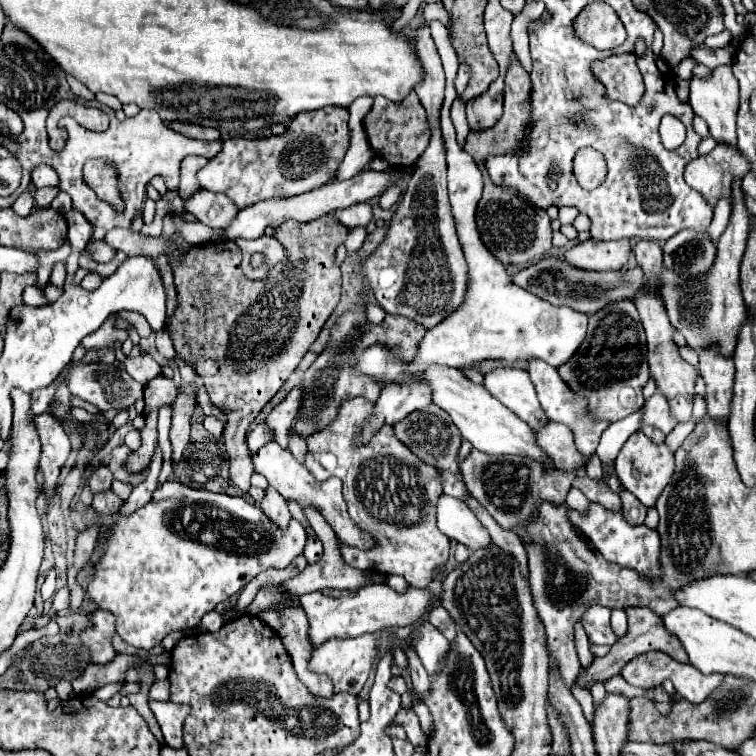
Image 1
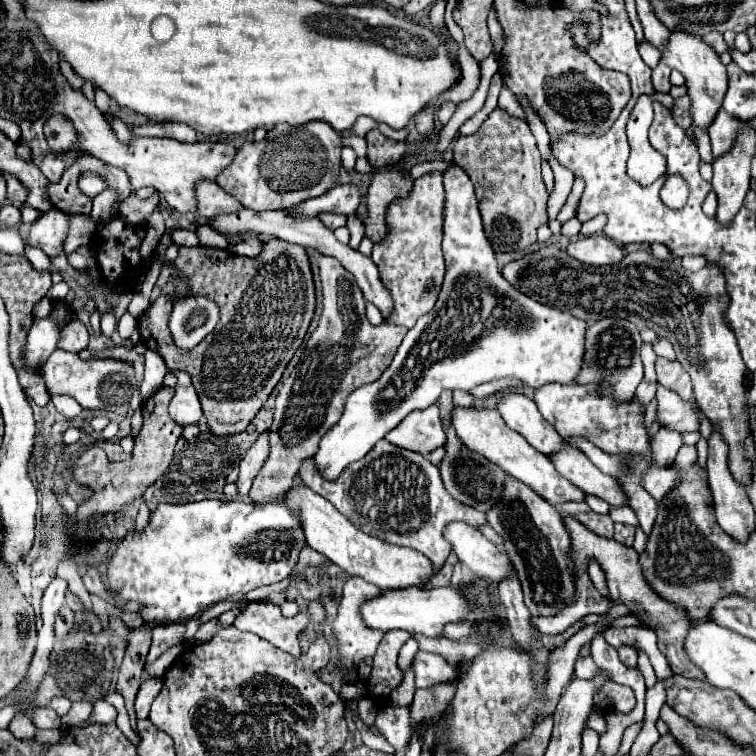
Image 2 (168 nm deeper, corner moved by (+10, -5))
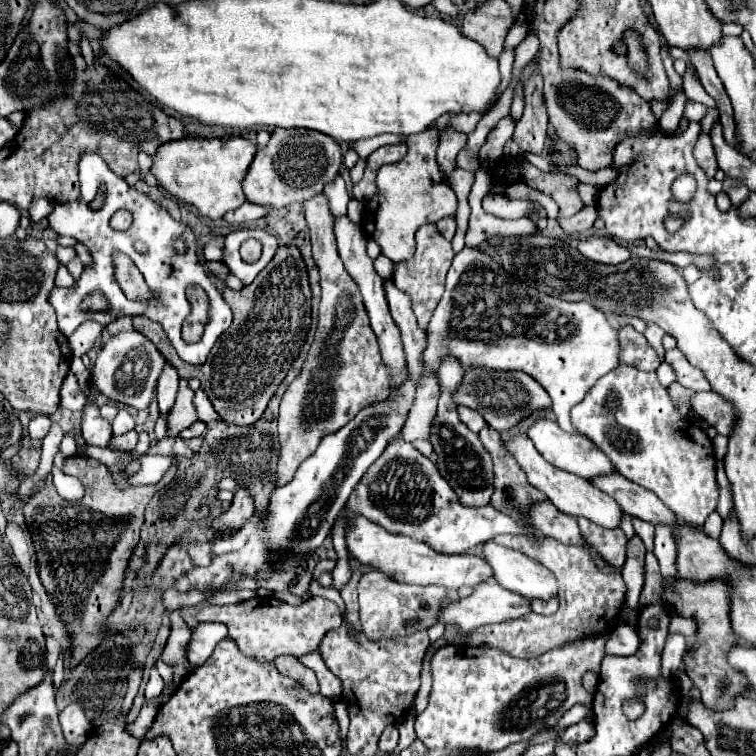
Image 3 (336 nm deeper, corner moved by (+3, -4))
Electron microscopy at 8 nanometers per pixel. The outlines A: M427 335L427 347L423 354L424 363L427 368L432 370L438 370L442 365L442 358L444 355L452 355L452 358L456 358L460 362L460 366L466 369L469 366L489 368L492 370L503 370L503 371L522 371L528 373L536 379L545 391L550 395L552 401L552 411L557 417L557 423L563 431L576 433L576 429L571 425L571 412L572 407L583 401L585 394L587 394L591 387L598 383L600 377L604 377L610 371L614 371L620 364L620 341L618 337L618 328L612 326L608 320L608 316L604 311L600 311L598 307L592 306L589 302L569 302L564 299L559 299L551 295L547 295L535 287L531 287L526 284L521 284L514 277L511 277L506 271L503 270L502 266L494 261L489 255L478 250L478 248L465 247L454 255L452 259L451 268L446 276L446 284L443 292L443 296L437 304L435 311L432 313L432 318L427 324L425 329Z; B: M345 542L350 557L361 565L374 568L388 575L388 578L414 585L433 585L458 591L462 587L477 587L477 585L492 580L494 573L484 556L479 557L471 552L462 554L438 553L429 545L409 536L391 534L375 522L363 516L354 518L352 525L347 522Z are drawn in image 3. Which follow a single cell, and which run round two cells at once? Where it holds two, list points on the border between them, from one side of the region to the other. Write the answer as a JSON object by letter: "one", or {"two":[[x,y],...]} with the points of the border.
{"A":"one","B":"one"}

